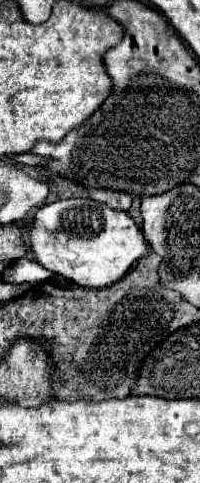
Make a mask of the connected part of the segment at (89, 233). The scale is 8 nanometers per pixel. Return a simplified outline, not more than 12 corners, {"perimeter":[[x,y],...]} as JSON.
{"perimeter":[[63,199],[33,217],[39,265],[89,289],[151,251],[129,213]]}

